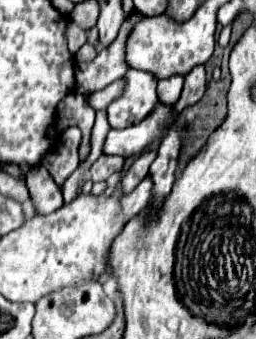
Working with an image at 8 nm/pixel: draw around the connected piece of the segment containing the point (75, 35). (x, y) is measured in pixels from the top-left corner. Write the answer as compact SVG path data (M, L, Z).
M74 21L66 23L66 37L70 53L76 53L87 42L86 31L81 29Z

